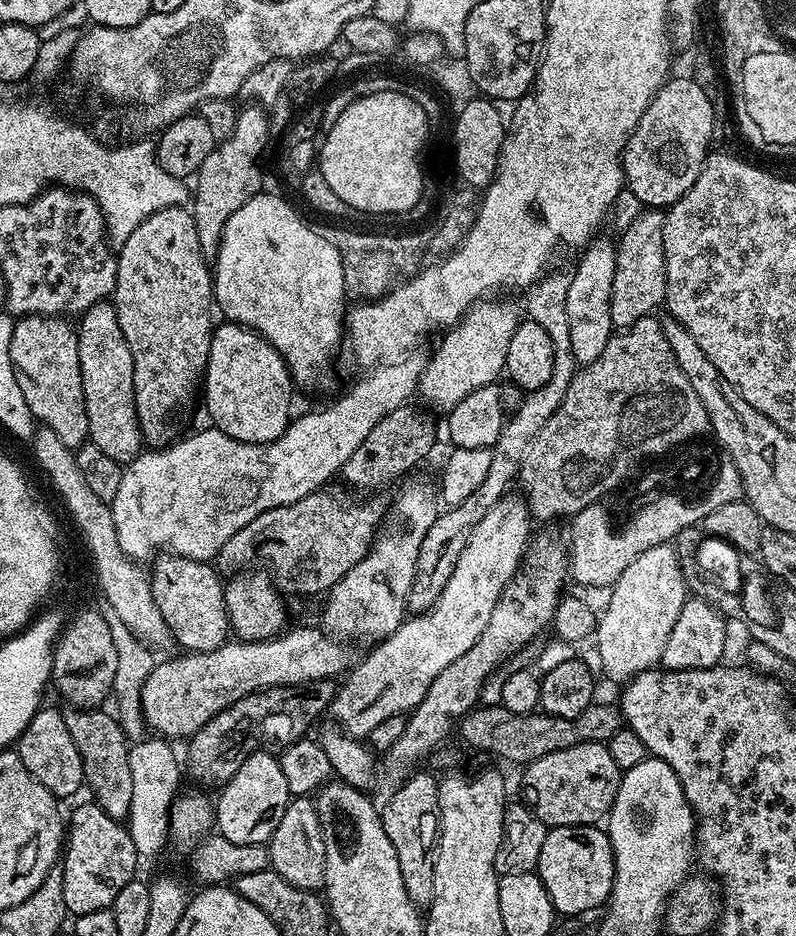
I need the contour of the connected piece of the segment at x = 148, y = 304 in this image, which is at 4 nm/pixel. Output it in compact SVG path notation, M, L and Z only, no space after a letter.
M187 207L167 208L158 210L158 214L150 214L130 238L126 238L124 244L119 245L116 257L116 291L114 293L114 303L118 314L118 326L122 326L122 334L126 338L126 346L130 346L130 354L134 358L134 402L136 403L136 413L140 423L140 435L145 445L153 449L165 447L177 439L176 415L183 408L188 408L192 404L192 399L197 399L198 389L202 384L204 368L208 364L210 354L210 338L214 327L212 312L214 313L214 276L210 271L209 261L204 259L202 246L198 246L198 229L194 226L194 218Z

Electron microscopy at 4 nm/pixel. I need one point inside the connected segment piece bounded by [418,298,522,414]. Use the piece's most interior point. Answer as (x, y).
(472, 354)

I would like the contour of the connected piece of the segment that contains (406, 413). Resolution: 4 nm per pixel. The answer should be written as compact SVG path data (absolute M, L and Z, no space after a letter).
M405 406L386 414L386 418L382 418L382 422L370 430L366 442L362 442L362 446L358 446L358 450L354 450L354 454L350 454L344 463L342 477L345 485L353 489L361 488L364 494L372 494L375 488L384 488L399 476L407 477L407 472L415 464L422 463L431 454L436 444L436 424L427 416L427 411L419 412L412 407Z

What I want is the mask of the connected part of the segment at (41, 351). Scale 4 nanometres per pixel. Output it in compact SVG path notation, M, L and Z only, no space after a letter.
M59 316L19 317L12 326L10 358L34 420L54 430L67 448L75 450L88 440L88 419L82 394L76 328L68 324L71 323Z

